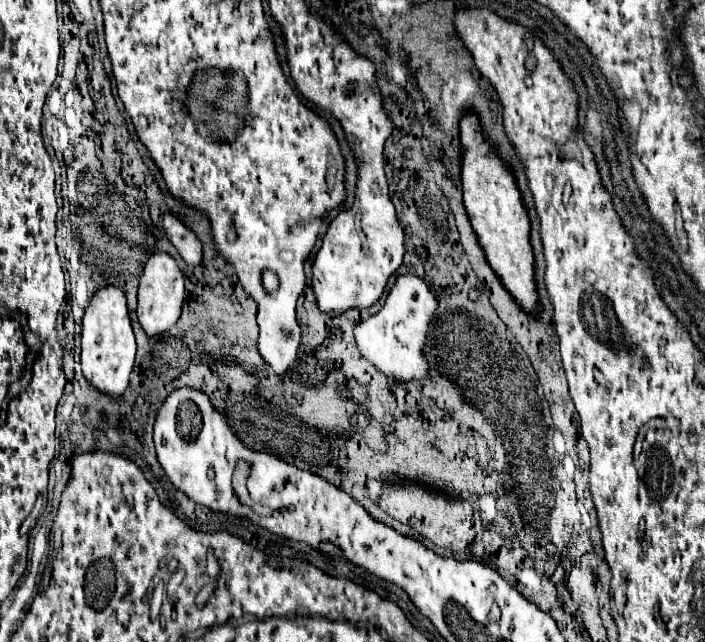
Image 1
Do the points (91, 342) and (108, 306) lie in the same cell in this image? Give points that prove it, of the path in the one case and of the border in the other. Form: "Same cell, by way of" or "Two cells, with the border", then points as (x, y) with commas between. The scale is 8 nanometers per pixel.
Same cell, by way of (93, 320)

